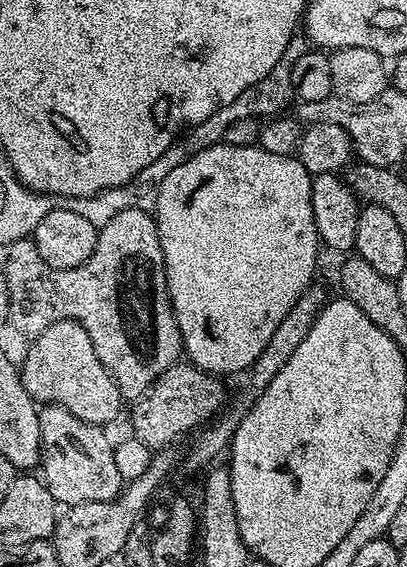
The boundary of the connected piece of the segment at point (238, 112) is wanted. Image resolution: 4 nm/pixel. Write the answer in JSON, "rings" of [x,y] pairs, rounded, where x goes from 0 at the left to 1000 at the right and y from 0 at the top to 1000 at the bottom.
{"rings":[[[722,58],[705,86],[695,86],[695,101],[686,101],[686,108],[676,108],[676,122],[666,122],[666,129],[656,129],[656,136],[646,136],[646,143],[627,143],[627,150],[597,157],[597,164],[587,164],[587,171],[577,171],[577,178],[568,178],[568,185],[548,185],[528,199],[518,199],[518,206],[509,206],[509,213],[499,213],[486,224],[457,229],[432,252],[423,252],[405,265],[400,277],[371,284],[371,291],[361,291],[361,298],[344,302],[322,321],[312,326],[292,326],[260,337],[246,337],[241,344],[226,344],[219,351],[157,353],[157,365],[170,372],[194,376],[194,383],[214,383],[214,390],[224,390],[224,397],[233,397],[243,404],[253,397],[263,397],[263,390],[273,390],[273,383],[302,376],[302,369],[329,365],[373,374],[386,362],[391,333],[400,326],[400,319],[410,319],[410,305],[440,298],[440,291],[450,291],[450,284],[459,284],[469,277],[479,277],[479,270],[499,270],[499,263],[545,250],[558,228],[565,220],[577,220],[577,213],[639,212],[641,203],[681,206],[698,198],[690,194],[708,185],[710,175],[722,173],[715,122],[725,115],[725,108],[735,108],[735,101],[744,101],[744,93],[754,93],[762,86],[764,78],[752,63],[740,58]]]}

